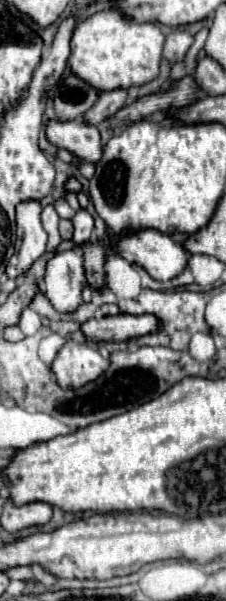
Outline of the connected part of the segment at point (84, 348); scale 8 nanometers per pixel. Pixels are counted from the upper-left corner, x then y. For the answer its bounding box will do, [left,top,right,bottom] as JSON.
[52,336,110,388]

